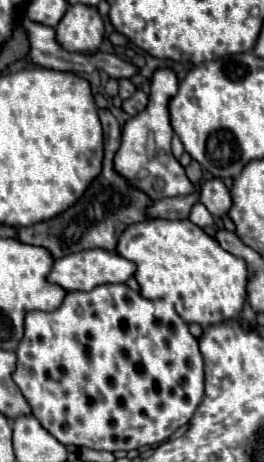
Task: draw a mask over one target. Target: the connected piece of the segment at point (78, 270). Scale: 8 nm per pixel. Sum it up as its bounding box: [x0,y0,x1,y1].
[48,250,136,292]

